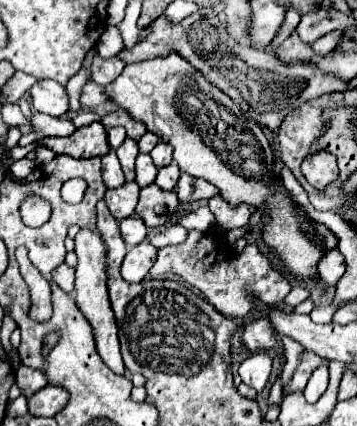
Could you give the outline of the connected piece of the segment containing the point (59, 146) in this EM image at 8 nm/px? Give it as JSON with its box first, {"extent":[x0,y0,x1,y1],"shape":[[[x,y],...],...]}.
{"extent":[39,122,111,158],"shape":[[[91,122],[89,126],[77,128],[71,136],[65,138],[43,138],[39,146],[47,146],[55,154],[67,154],[73,158],[103,156],[111,150],[107,142],[107,132],[101,122]]]}

